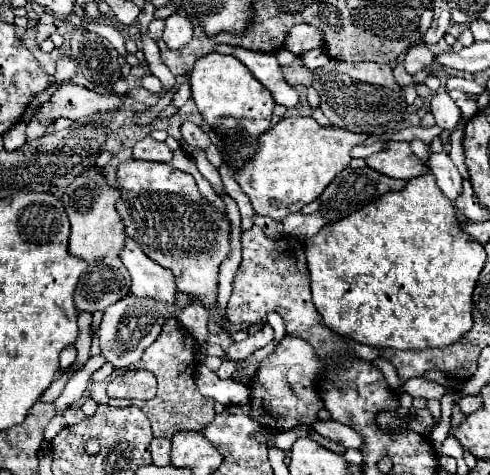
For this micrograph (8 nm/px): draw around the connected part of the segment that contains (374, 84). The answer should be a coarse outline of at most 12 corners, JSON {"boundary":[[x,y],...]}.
{"boundary":[[389,64],[313,70],[327,120],[385,136],[407,118]]}

